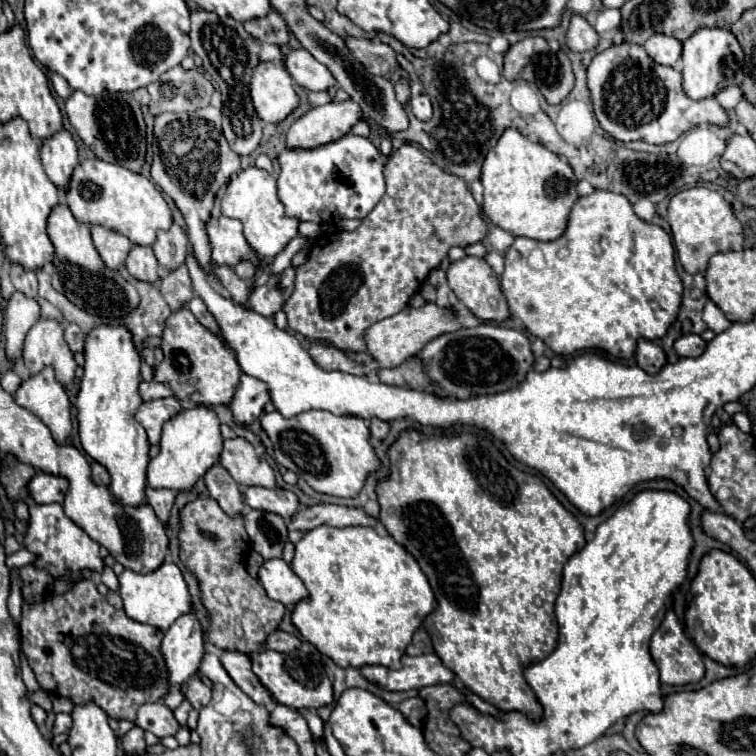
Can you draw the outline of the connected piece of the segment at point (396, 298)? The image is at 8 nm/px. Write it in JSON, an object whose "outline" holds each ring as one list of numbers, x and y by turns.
{"outline":[[404,143,394,151,384,165,386,193,380,203,362,219,356,231,338,231,318,237,312,243,310,257,304,265,296,267,296,289,284,303,288,327,308,339,328,341,344,353,366,351,364,333,370,325,396,315,408,305,408,299,418,293,420,281,440,265,452,245,466,247,486,237,488,225,480,217,480,207,458,175,450,175,436,167,418,147]]}

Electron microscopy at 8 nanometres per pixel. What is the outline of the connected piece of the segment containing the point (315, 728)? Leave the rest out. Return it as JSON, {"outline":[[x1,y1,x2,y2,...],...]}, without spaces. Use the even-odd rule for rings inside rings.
{"outline":[[306,709,306,711,300,711,300,713,306,717,306,721,308,721,308,725,310,725,310,731,312,731,312,735,314,735,314,739,320,739,320,737,322,737,322,719,320,719,318,715,310,713,308,709]]}

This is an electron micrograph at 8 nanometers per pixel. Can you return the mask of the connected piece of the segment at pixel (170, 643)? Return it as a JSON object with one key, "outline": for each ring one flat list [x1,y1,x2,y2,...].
{"outline":[[190,609,164,633,162,655,170,671,170,683,180,685,196,675,204,653,204,627,196,611]]}

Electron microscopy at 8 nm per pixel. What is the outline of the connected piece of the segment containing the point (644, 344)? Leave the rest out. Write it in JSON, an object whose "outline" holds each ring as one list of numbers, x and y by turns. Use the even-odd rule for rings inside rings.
{"outline":[[640,339,638,349,636,349,636,363,648,375,656,375,666,365,666,355,660,345,646,341,646,339]]}

